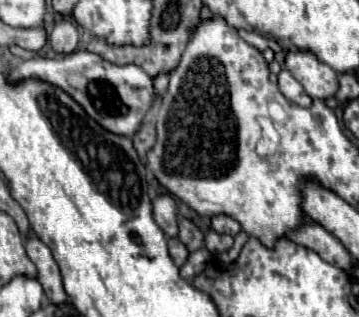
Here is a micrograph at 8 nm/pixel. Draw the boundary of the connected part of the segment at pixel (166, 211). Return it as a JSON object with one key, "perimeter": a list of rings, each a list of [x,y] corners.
{"perimeter":[[[163,194],[153,200],[153,216],[155,216],[155,222],[159,224],[159,228],[167,236],[177,236],[177,232],[179,232],[177,230],[177,208],[169,194]]]}

